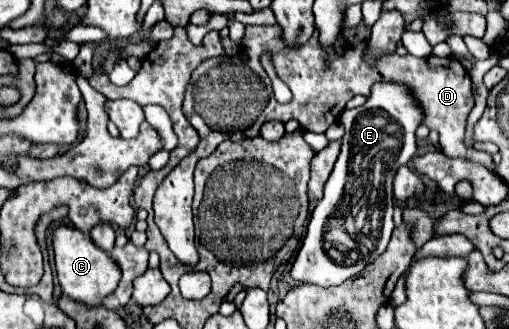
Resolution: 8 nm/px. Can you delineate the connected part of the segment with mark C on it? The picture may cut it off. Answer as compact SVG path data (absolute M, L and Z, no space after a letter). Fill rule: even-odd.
M101 223L91 229L91 237L81 233L79 229L73 227L57 227L53 233L53 251L55 251L55 269L57 269L57 279L61 285L61 291L65 297L79 301L87 307L99 307L103 305L105 297L111 295L117 285L119 285L119 269L115 269L115 263L107 255L115 247L115 231L111 225ZM93 241L95 247L93 245ZM103 249L103 251L101 251Z

